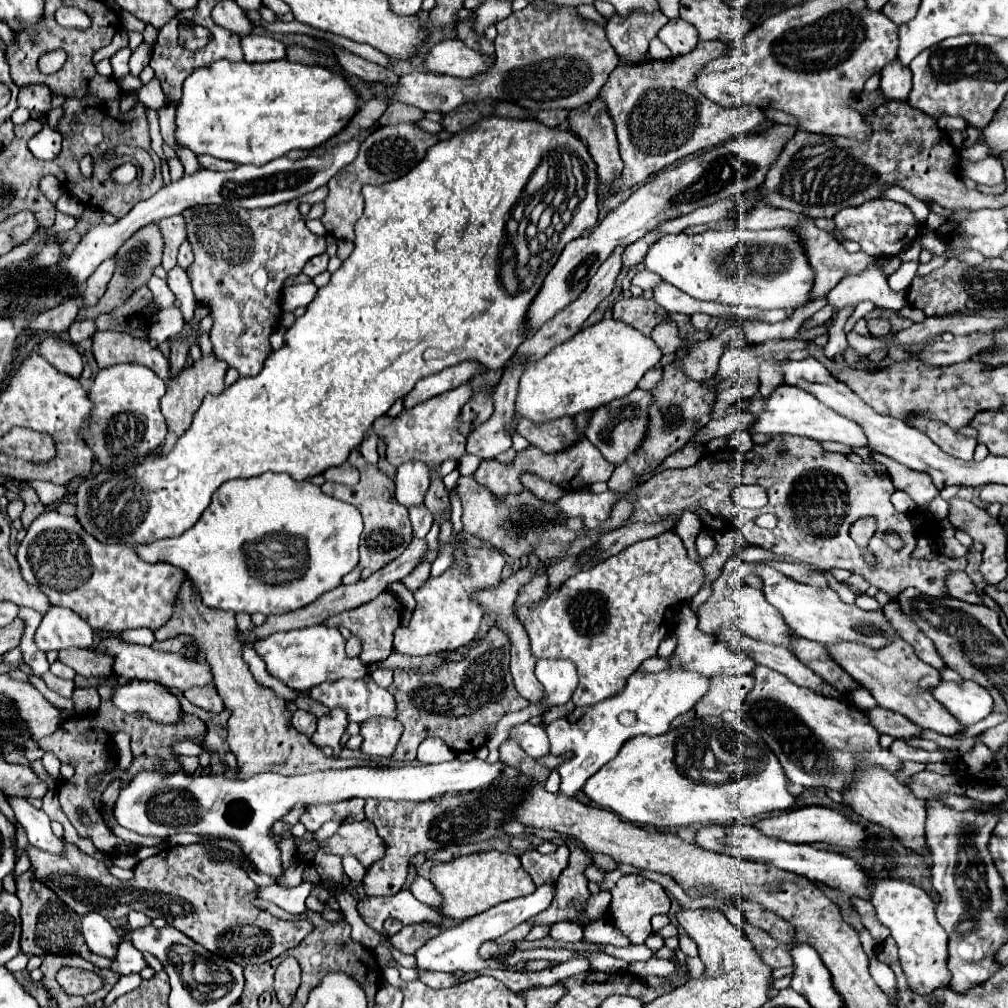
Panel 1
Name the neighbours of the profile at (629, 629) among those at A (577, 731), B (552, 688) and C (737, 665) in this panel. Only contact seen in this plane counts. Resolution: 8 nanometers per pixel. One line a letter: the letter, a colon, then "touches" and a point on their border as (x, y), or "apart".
A: touches (610, 697)
B: touches (572, 664)
C: touches (676, 615)

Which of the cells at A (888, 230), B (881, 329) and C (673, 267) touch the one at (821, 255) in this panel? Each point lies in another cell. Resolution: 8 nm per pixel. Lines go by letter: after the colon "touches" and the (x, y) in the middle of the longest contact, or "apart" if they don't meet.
A: touches (877, 257)
B: apart
C: touches (808, 261)

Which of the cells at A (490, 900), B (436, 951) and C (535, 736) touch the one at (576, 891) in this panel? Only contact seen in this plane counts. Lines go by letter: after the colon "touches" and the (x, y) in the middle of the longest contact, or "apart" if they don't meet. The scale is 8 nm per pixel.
A: apart
B: touches (547, 906)
C: apart

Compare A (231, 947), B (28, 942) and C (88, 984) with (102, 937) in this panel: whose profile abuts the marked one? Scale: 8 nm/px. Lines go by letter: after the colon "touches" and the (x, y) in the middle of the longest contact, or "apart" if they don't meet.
A: touches (97, 913)
B: touches (83, 936)
C: apart

